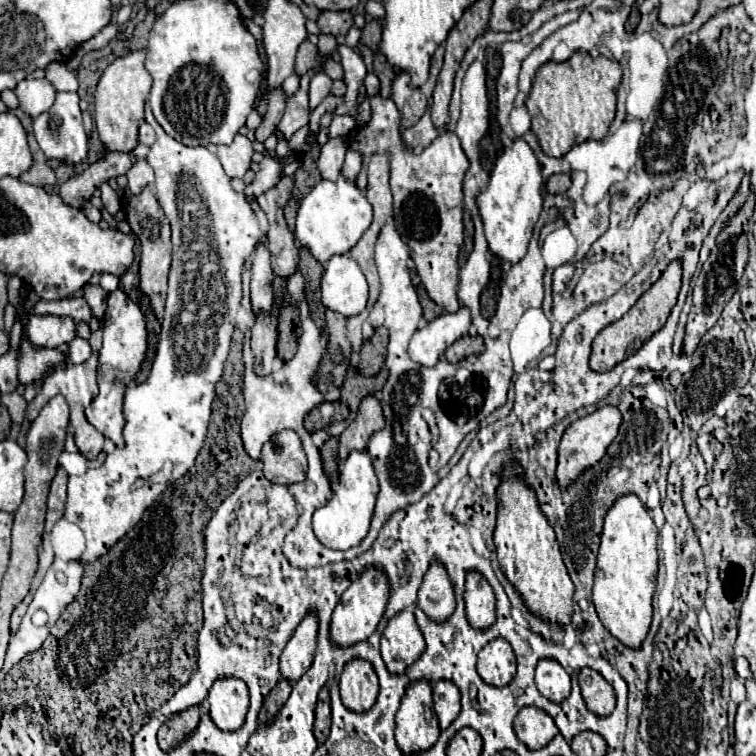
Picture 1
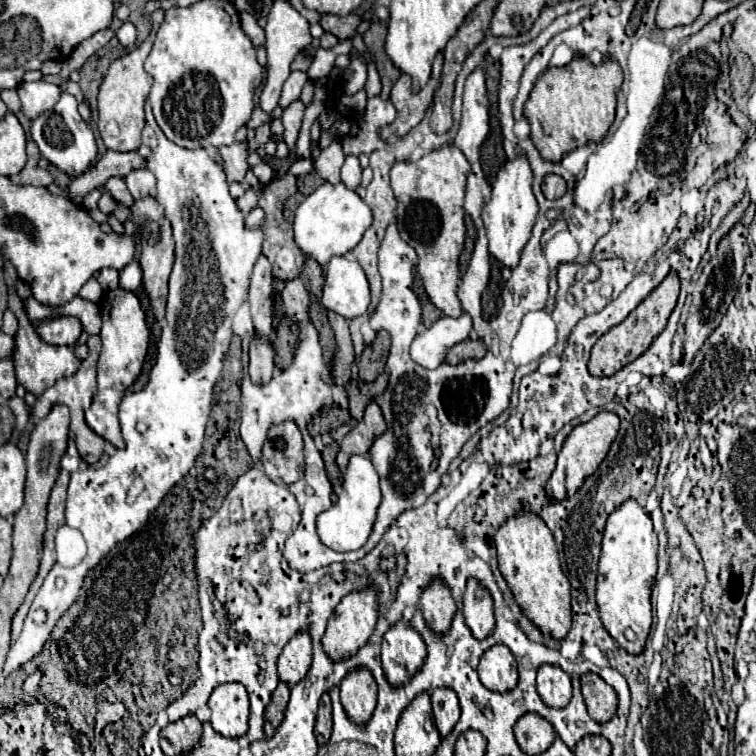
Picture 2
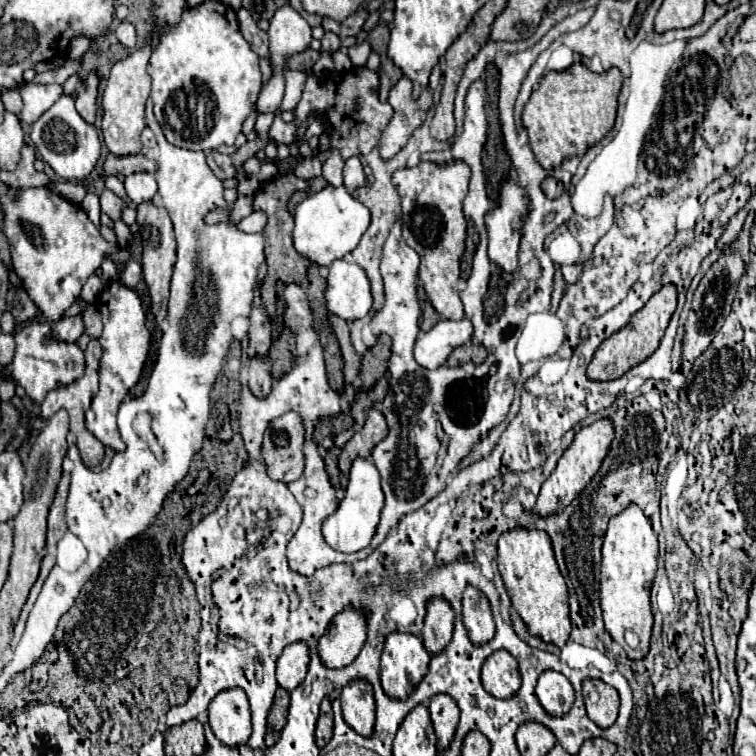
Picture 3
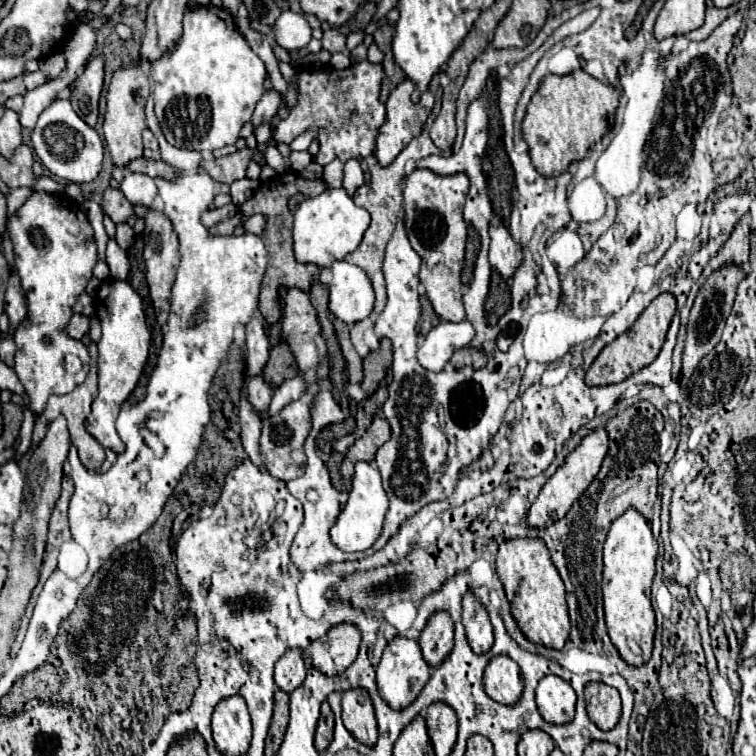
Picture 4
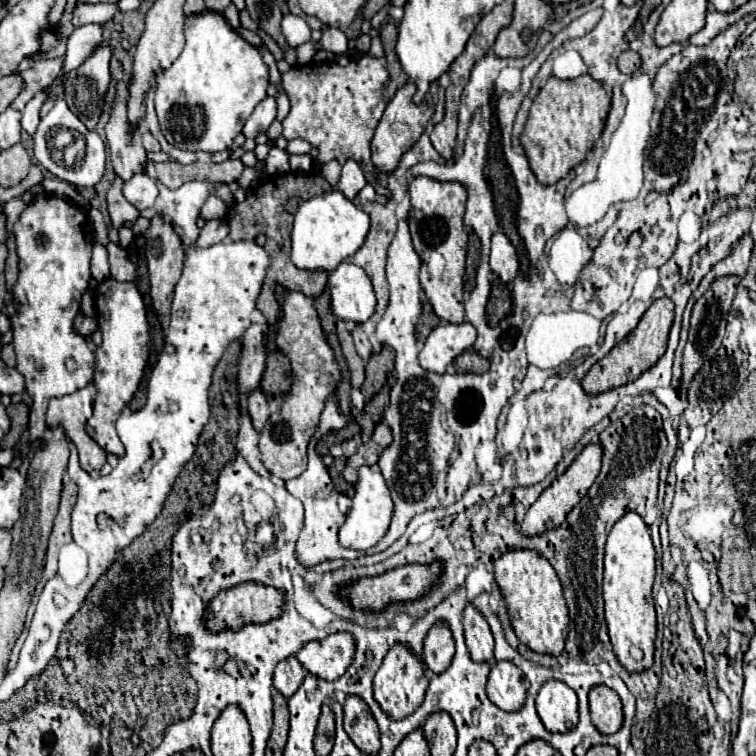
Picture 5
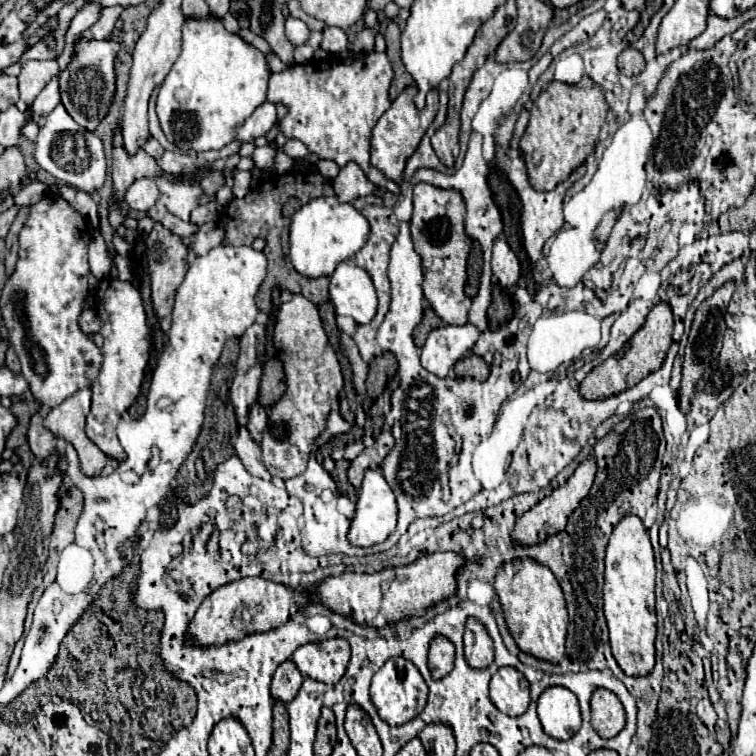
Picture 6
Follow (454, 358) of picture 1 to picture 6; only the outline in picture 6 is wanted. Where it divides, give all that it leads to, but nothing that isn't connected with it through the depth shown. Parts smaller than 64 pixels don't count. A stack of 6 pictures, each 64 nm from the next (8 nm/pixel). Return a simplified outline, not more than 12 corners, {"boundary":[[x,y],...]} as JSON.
{"boundary":[[478,356],[464,358],[458,374],[484,382],[490,374],[488,364]]}

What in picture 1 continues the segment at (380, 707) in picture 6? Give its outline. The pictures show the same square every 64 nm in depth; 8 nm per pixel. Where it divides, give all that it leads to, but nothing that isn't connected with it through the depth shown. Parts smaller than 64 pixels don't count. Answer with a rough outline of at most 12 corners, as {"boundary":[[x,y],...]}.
{"boundary":[[396,614],[382,634],[382,660],[404,674],[424,652],[414,614]]}

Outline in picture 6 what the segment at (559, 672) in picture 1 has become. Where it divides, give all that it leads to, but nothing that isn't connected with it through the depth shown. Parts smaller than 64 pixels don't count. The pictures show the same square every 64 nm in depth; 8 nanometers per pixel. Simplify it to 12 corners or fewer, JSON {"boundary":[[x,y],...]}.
{"boundary":[[544,690],[538,718],[548,736],[568,740],[580,730],[576,696]]}

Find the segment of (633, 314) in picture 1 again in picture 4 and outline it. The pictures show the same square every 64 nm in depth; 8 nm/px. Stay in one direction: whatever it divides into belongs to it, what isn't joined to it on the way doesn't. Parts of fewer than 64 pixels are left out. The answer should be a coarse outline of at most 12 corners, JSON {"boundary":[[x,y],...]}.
{"boundary":[[660,294],[600,352],[588,386],[618,384],[652,364],[676,300]]}

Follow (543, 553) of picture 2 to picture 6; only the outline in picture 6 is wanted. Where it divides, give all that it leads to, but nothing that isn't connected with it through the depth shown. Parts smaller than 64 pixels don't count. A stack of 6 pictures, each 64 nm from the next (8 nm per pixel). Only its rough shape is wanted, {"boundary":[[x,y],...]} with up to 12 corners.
{"boundary":[[504,564],[494,594],[518,648],[564,658],[568,612],[554,574]]}

